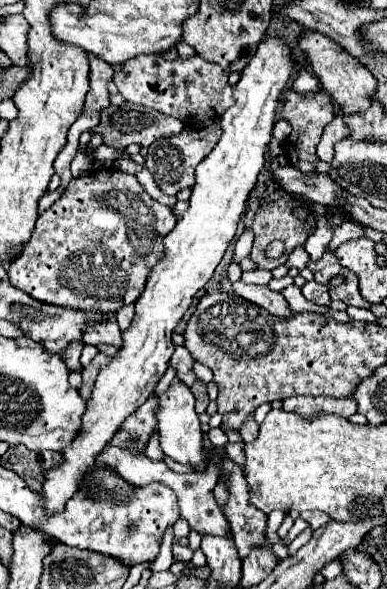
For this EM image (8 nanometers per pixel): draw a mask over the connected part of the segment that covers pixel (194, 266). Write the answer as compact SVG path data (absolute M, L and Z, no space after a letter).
M266 37L258 45L248 67L242 71L242 77L234 87L236 105L220 117L224 133L212 153L196 167L196 183L188 201L190 207L176 223L176 229L164 237L164 259L154 265L144 293L134 303L136 315L130 327L122 329L120 349L96 377L92 395L86 401L82 433L78 433L72 445L62 451L62 463L44 473L46 479L40 495L50 515L64 511L66 501L80 489L84 475L88 475L92 465L96 465L98 453L102 453L124 419L152 395L156 383L168 369L168 361L174 353L172 333L192 305L194 295L204 289L216 265L222 261L226 247L236 235L240 215L252 187L256 185L256 177L266 165L264 153L272 139L278 99L286 87L292 67L290 47L278 37Z

